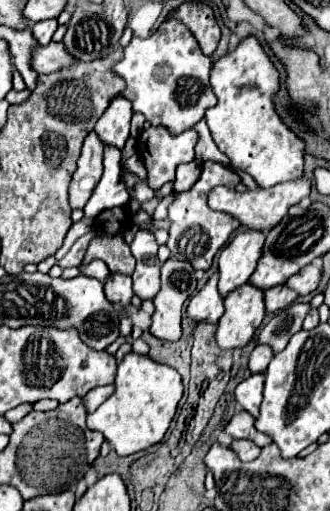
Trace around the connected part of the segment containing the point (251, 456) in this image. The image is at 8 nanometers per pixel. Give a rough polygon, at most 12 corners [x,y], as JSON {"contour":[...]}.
{"contour":[[232,441],[240,461],[254,461],[260,447],[250,441]]}

